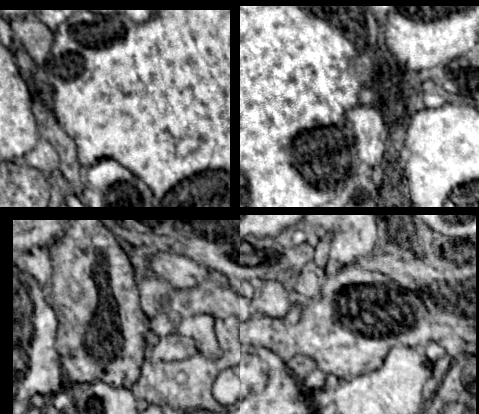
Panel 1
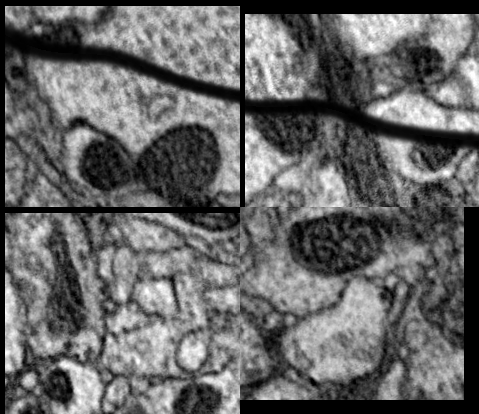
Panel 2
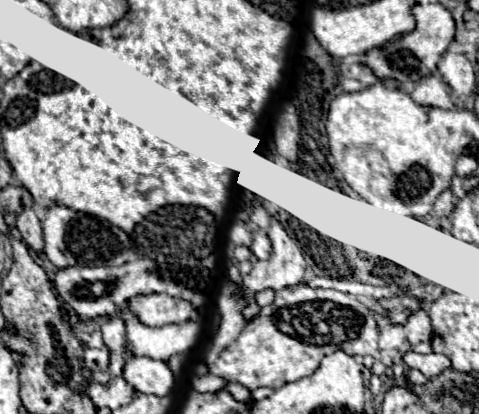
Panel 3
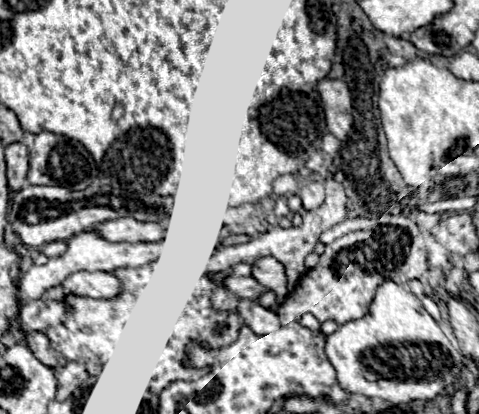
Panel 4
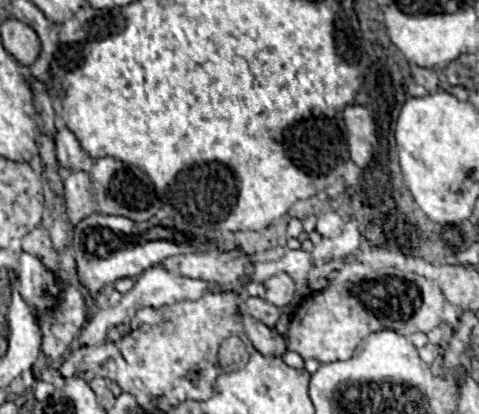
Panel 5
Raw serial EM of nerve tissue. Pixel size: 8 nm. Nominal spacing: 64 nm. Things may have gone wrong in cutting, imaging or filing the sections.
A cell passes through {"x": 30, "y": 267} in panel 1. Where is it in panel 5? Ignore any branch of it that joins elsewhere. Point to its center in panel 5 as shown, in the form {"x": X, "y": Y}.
{"x": 41, "y": 291}

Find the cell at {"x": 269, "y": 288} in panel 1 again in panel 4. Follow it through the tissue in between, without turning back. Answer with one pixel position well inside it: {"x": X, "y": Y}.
{"x": 269, "y": 270}

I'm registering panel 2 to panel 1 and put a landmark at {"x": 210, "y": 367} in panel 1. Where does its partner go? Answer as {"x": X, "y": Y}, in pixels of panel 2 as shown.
{"x": 172, "y": 333}

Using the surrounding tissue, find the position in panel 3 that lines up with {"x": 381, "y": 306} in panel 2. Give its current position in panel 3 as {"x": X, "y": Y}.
{"x": 360, "y": 382}

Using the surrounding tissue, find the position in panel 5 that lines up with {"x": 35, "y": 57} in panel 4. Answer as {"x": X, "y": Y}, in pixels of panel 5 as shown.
{"x": 102, "y": 84}

